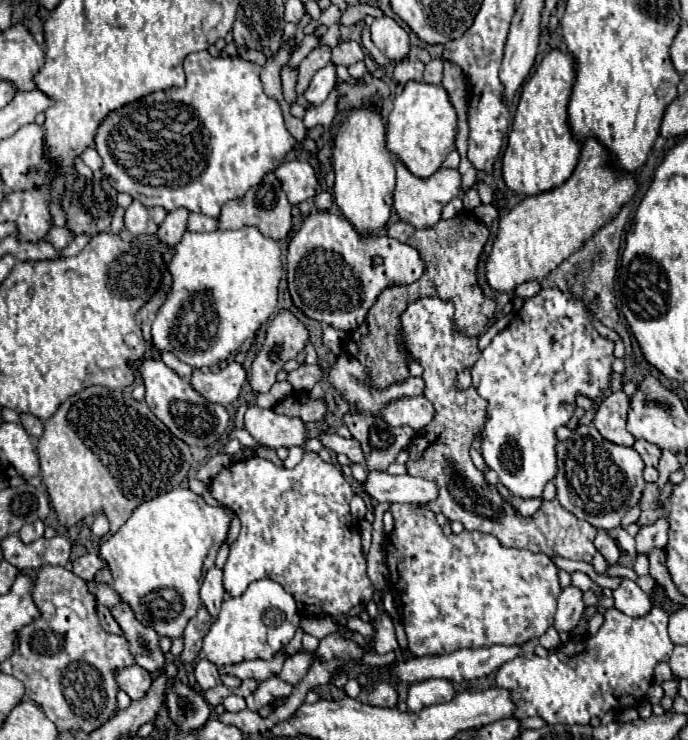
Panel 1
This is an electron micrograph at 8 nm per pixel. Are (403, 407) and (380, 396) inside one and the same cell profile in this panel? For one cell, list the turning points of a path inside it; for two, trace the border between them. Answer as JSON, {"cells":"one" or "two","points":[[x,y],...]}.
{"cells":"two","points":[[381,419],[380,409],[385,404],[388,404],[388,401],[393,401],[403,396],[413,397],[424,394]]}

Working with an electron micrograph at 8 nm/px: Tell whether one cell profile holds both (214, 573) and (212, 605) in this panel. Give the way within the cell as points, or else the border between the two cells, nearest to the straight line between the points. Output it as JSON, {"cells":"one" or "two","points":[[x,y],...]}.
{"cells":"one","points":[[214,592],[208,602]]}

